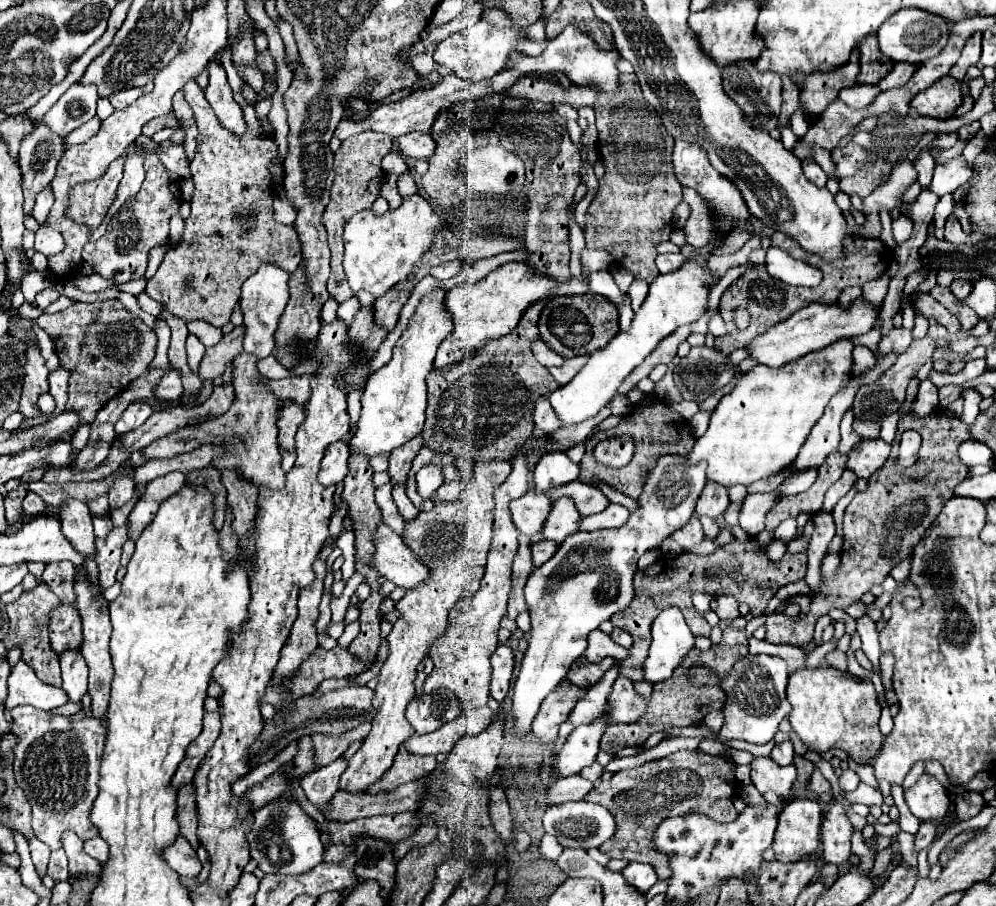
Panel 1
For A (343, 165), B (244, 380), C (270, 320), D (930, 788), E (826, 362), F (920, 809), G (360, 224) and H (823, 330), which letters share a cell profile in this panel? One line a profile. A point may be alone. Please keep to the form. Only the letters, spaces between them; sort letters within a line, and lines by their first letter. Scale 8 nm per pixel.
A
B
C
D F
E
G
H

